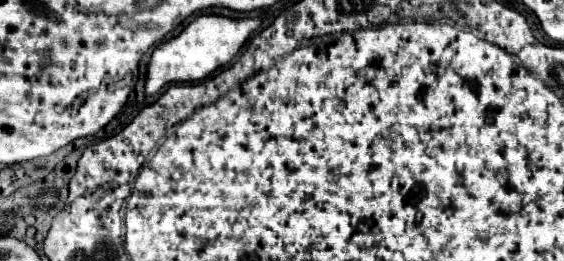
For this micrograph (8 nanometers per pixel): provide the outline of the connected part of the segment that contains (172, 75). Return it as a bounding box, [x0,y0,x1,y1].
[145,16,259,96]

